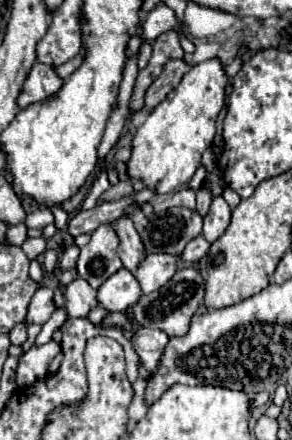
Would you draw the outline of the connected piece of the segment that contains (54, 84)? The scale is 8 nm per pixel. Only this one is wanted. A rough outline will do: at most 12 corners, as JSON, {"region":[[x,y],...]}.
{"region":[[34,62],[18,106],[34,104],[62,88],[54,68]]}

